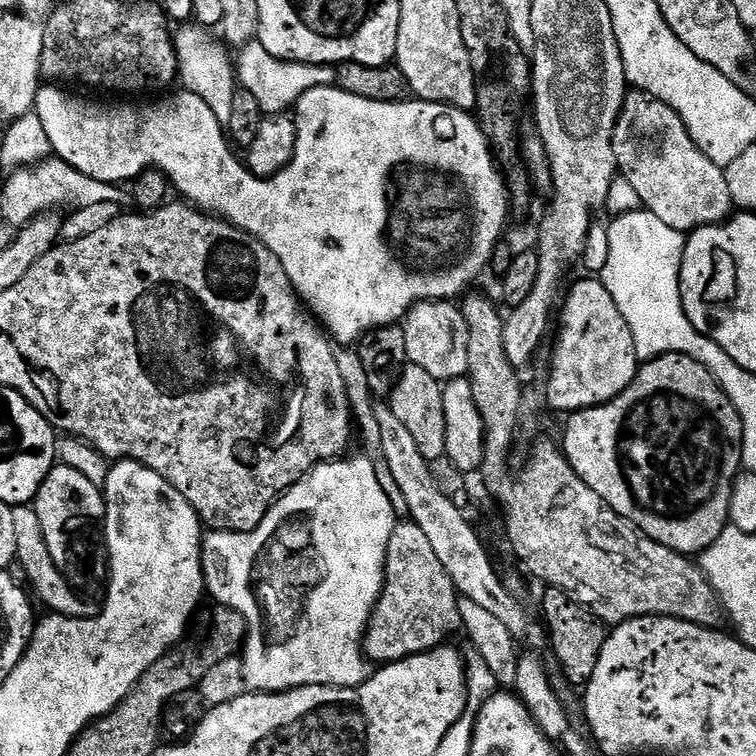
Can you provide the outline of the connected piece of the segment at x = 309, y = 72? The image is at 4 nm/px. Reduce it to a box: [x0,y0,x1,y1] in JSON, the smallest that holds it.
[236,40,337,115]

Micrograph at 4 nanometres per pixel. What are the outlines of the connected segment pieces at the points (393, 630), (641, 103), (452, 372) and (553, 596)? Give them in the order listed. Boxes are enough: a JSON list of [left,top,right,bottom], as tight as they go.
[[364,522,461,666],[612,91,734,234],[402,300,470,382],[542,588,605,685]]

